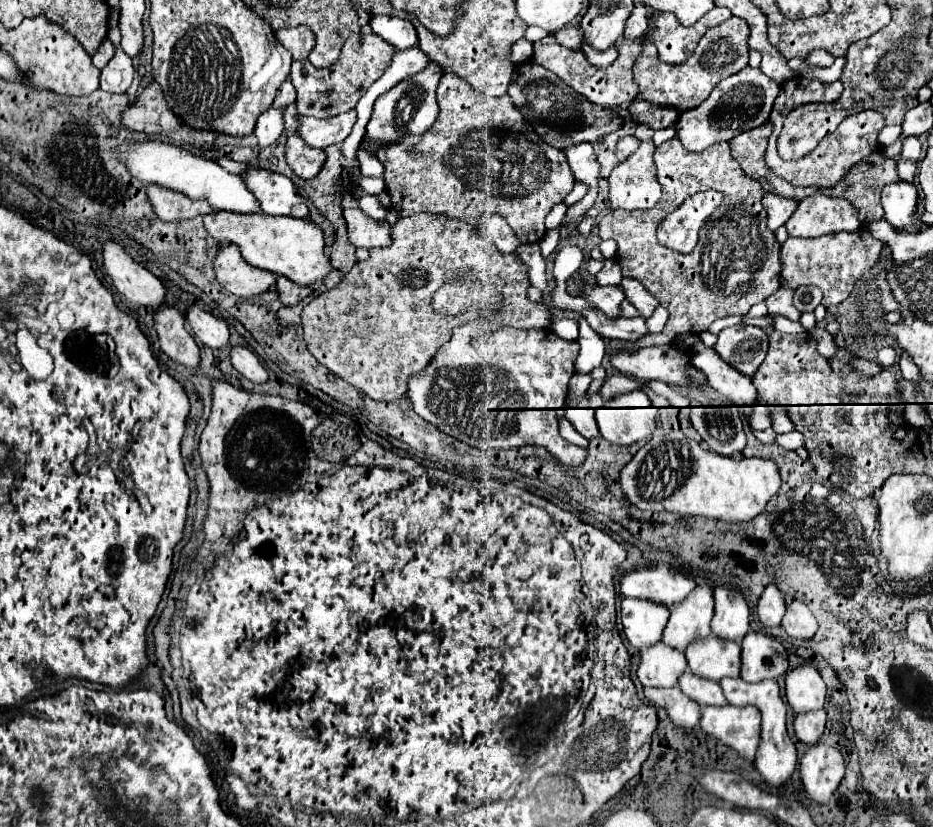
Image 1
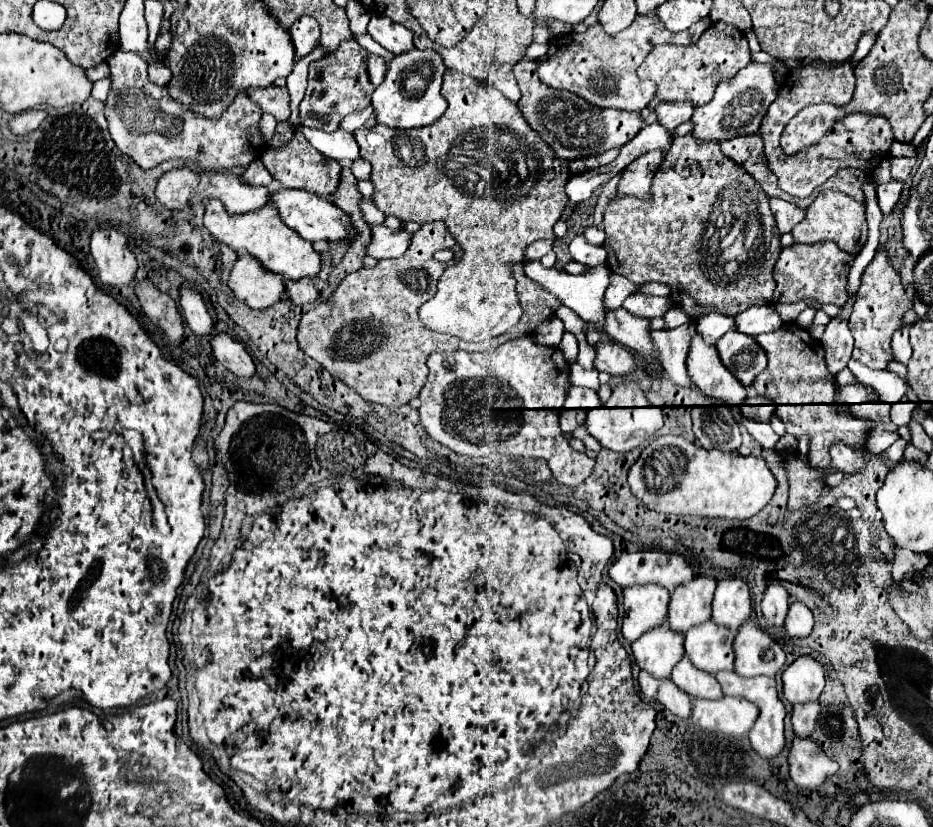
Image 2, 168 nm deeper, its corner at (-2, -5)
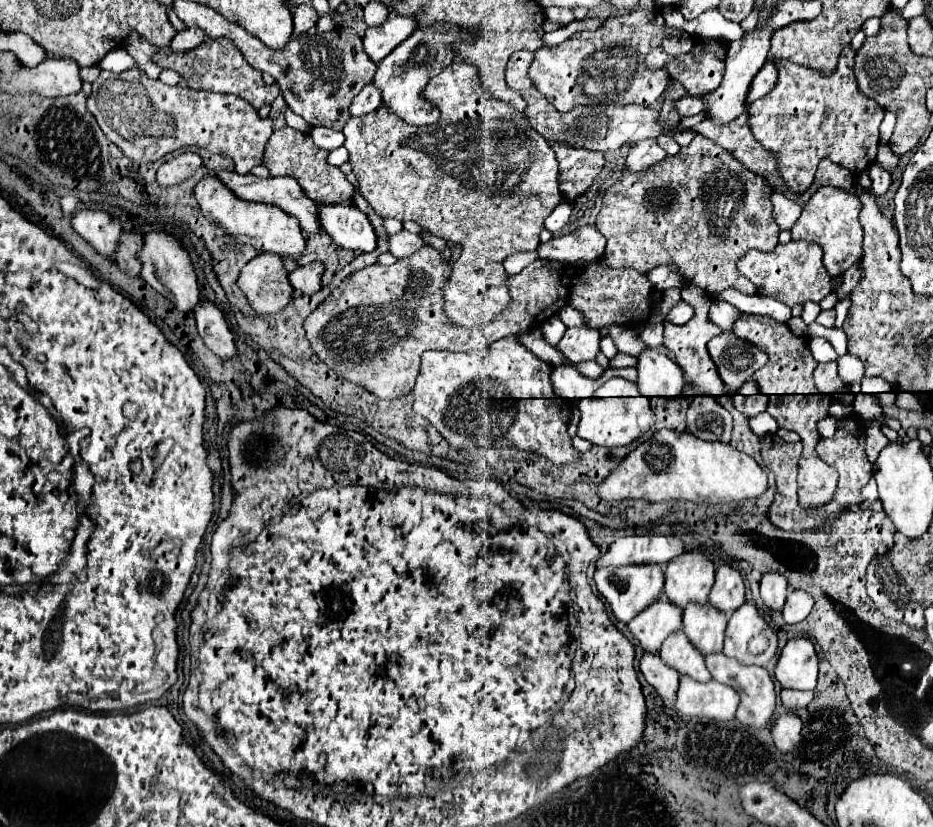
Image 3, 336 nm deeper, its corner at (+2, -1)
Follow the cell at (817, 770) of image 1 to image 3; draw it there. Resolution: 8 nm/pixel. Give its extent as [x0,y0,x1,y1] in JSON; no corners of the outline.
[771,712,801,754]

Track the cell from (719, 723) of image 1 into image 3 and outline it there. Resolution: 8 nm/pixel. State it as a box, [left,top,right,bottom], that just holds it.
[675,676,739,722]

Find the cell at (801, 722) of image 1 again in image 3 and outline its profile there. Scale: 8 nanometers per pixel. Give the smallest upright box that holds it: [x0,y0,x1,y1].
[781,690,813,712]

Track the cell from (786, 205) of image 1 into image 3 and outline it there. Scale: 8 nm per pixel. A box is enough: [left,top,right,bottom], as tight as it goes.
[771,192,801,230]

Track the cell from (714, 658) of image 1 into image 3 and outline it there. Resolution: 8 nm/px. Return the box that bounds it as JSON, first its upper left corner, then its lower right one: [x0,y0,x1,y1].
[683,604,727,656]

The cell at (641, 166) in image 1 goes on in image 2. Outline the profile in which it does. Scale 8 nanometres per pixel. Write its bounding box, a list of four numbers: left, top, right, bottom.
[619,150,663,198]

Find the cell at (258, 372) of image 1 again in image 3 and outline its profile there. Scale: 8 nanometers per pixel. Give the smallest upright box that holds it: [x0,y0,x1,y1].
[193,300,237,360]

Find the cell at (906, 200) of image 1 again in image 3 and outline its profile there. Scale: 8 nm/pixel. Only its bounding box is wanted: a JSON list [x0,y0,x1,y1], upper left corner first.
[869,162,891,196]

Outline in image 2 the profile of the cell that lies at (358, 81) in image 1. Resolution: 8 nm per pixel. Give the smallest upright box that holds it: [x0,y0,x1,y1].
[299,40,387,132]

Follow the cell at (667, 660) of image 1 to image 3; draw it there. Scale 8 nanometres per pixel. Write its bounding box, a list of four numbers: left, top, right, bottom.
[627,596,683,654]

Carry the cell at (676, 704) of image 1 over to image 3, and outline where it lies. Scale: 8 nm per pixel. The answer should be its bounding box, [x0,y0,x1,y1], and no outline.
[639,654,679,704]

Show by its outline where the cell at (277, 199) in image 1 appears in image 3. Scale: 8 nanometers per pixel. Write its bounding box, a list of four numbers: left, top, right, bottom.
[317,204,377,252]

